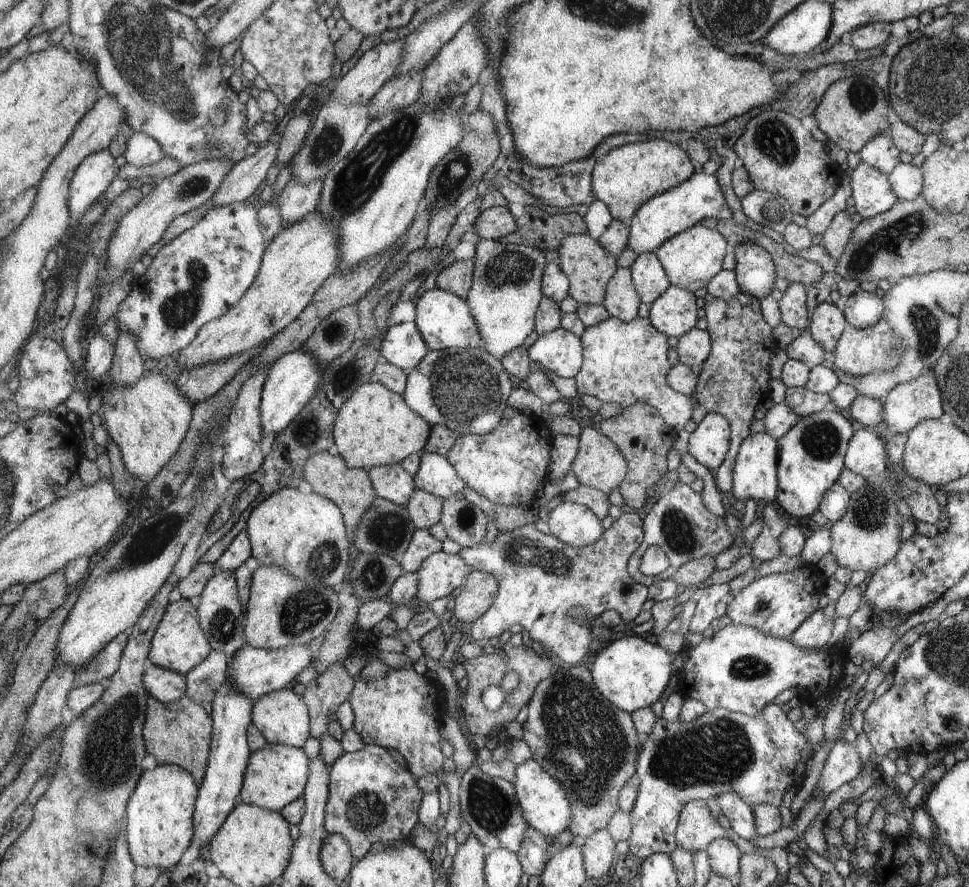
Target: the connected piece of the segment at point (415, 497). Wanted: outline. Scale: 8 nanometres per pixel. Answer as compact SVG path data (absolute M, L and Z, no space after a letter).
M417 488L405 507L416 529L429 529L441 521L443 498Z

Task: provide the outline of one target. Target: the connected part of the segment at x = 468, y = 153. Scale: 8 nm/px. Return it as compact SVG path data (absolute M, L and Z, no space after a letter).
M477 110L464 120L464 136L459 146L450 151L442 160L439 160L431 172L429 186L418 206L416 217L425 210L429 210L432 215L436 214L446 205L452 205L456 202L458 196L470 185L477 184L482 180L501 154L500 136L496 138L496 135L498 136L498 130L496 130L494 117L488 112Z

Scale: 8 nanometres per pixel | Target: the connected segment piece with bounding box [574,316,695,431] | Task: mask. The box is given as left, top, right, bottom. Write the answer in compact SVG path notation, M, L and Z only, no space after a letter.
M610 316L600 324L588 327L582 333L582 343L585 350L583 366L574 377L580 396L588 394L598 398L600 402L617 402L622 407L632 406L636 403L648 403L657 408L660 416L677 431L682 430L684 424L694 415L695 400L676 392L667 380L667 375L670 374L673 367L670 366L670 362L666 358L666 352L669 352L668 338L654 327L649 318L640 317L639 319L623 321Z

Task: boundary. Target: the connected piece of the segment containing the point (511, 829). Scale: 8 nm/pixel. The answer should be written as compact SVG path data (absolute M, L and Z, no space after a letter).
M478 765L470 767L464 774L459 789L462 820L470 826L472 835L476 835L484 845L487 855L496 849L510 849L513 853L520 850L529 824L518 804L512 782L500 777L484 774Z

